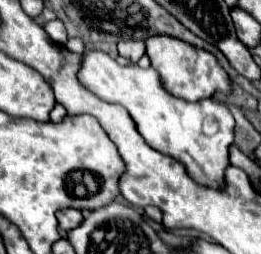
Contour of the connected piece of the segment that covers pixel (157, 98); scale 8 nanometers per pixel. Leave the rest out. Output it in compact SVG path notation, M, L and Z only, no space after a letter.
M90 50L82 56L78 80L84 88L106 102L120 104L136 122L142 138L156 150L180 160L190 176L204 186L222 186L224 168L228 166L228 146L234 142L234 118L224 104L214 104L210 98L188 102L172 96L162 86L154 68L120 66L108 52Z

